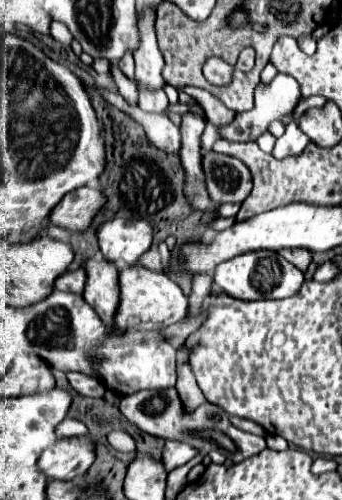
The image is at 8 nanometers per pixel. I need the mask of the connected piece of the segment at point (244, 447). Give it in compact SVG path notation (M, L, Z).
M175 387L161 389L161 391L137 391L129 397L121 397L119 411L145 433L151 433L151 435L157 435L163 439L185 441L185 443L193 445L195 449L199 449L201 453L191 461L191 465L201 463L201 459L209 451L221 451L225 457L231 457L231 459L235 459L235 463L241 463L247 457L253 457L267 447L263 437L245 433L245 431L233 427L229 421L229 415L223 409L217 409L217 405L213 405L213 403L203 403L193 413L183 415L183 405L177 397Z

